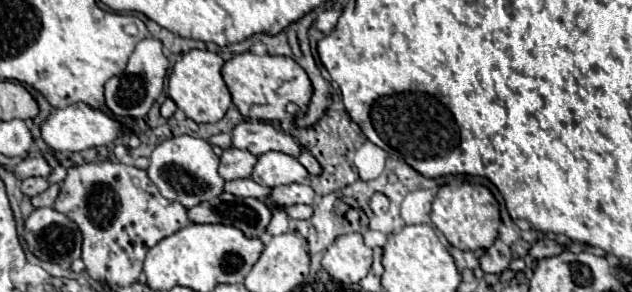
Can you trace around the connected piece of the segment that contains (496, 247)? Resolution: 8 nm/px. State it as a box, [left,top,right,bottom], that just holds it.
[480,239,512,273]

